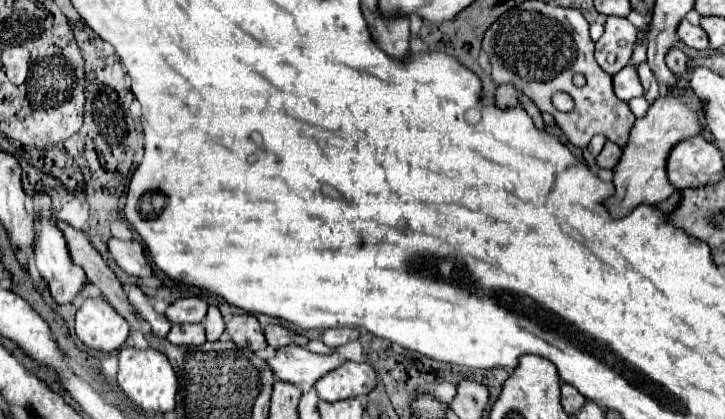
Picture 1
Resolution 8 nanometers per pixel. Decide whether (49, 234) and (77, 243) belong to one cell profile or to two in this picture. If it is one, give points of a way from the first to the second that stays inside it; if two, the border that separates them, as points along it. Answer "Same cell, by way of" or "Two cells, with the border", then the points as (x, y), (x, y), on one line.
Two cells, with the border (55, 219), (58, 230), (61, 230), (64, 235), (71, 261), (76, 266), (84, 269), (89, 282)

